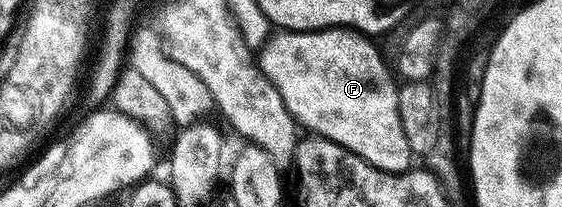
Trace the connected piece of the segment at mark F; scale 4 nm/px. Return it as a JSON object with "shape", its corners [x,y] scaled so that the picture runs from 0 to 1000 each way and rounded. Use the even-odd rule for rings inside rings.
{"shape":[[[594,126],[584,145],[512,145],[475,188],[473,222],[459,246],[457,295],[482,401],[500,444],[507,522],[514,522],[541,633],[569,647],[593,676],[621,734],[648,763],[664,812],[678,812],[694,841],[717,841],[735,802],[728,676],[721,676],[721,618],[714,618],[714,560],[706,522],[710,415],[698,324],[665,222],[662,188],[616,126]]]}

